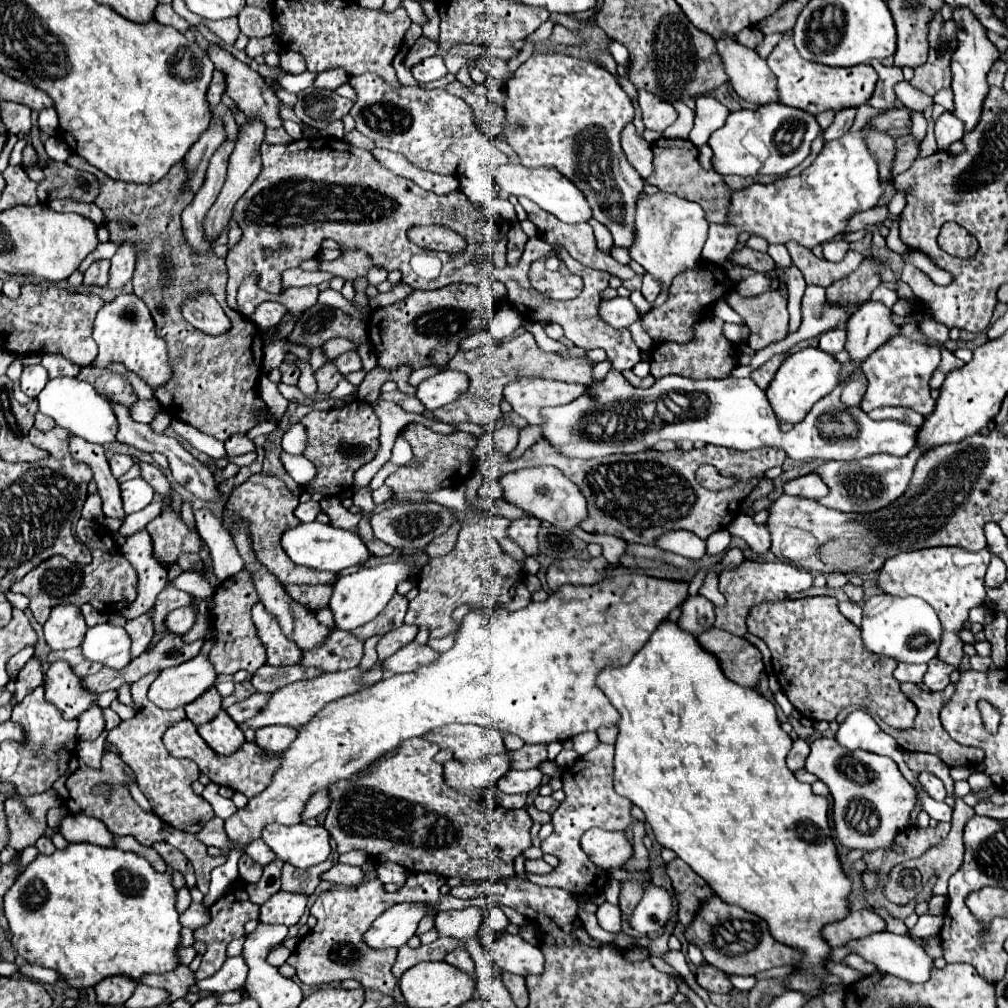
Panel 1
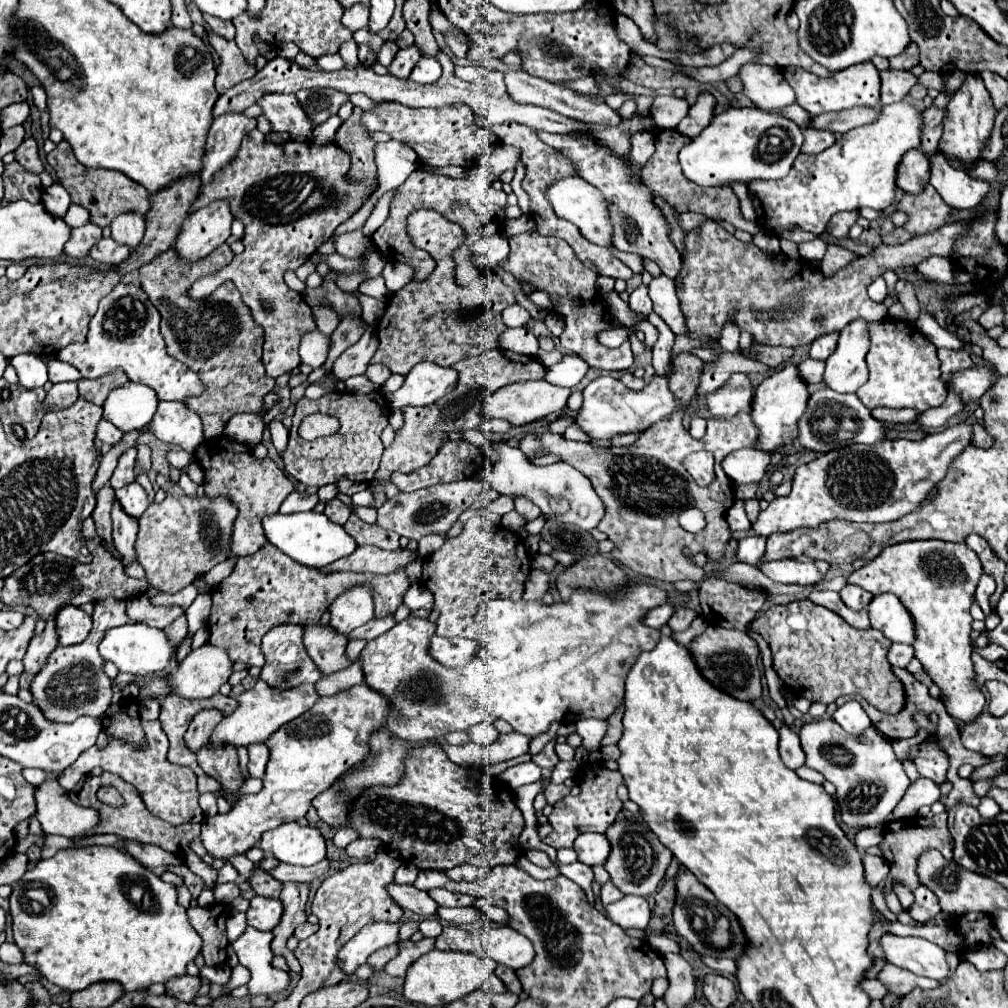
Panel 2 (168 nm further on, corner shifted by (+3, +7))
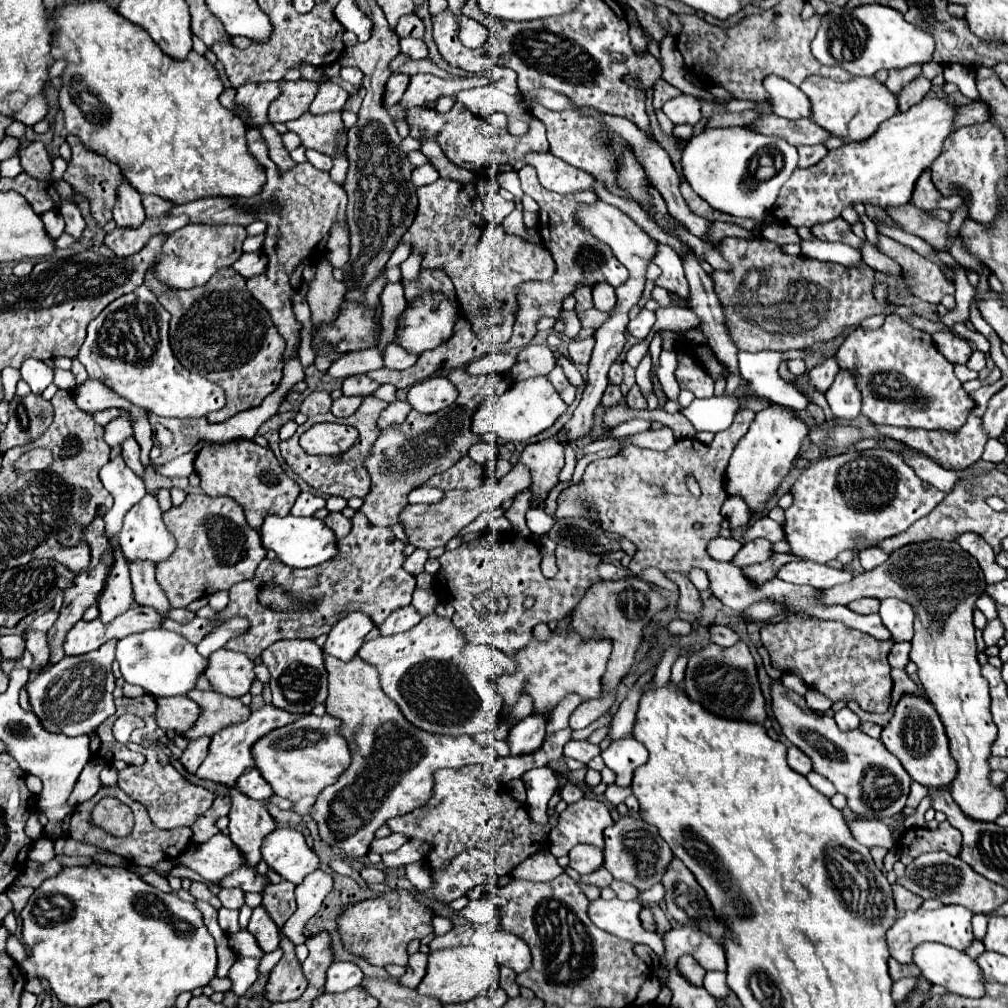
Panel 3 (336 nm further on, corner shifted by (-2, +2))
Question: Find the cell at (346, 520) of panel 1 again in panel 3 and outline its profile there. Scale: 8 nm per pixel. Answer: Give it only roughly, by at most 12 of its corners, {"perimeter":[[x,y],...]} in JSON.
{"perimeter":[[329,513],[325,525],[345,537],[351,531],[351,521],[341,513]]}

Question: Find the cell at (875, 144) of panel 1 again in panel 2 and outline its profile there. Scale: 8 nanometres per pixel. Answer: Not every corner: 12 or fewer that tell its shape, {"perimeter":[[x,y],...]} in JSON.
{"perimeter":[[908,150],[896,186],[918,194],[930,178],[930,160]]}

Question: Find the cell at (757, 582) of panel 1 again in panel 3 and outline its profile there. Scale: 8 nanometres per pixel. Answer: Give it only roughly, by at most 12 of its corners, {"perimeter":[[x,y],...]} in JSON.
{"perimeter":[[791,561],[777,577],[825,589],[851,581],[849,569]]}

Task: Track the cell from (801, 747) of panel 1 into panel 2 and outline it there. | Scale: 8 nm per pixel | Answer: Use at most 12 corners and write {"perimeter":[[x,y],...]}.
{"perimeter":[[780,728],[780,758],[792,770],[804,764],[800,738]]}

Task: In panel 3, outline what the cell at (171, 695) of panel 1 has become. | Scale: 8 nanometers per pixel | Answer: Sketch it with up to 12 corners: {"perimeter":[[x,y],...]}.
{"perimeter":[[219,649],[205,675],[217,693],[243,697],[255,681],[247,655]]}

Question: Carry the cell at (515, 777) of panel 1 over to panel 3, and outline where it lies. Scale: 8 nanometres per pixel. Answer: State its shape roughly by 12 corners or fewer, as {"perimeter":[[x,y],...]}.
{"perimeter":[[551,767],[531,769],[523,775],[527,811],[545,825],[547,803],[559,789]]}

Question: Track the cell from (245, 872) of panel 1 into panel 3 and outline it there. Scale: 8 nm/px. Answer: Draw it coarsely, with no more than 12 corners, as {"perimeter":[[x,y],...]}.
{"perimeter":[[267,885],[261,903],[277,927],[295,913],[295,885]]}

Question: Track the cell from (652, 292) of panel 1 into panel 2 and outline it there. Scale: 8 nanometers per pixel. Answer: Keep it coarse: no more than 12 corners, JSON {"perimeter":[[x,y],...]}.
{"perimeter":[[640,284],[628,300],[640,314],[652,312],[648,286]]}

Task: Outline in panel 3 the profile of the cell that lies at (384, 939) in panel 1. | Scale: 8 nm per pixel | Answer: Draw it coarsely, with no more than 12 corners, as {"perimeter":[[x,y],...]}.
{"perimeter":[[355,963],[327,969],[325,993],[343,993],[361,983]]}

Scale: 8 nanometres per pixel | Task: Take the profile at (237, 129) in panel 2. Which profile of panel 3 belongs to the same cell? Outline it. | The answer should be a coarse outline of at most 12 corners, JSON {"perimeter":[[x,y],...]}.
{"perimeter":[[281,81],[243,83],[237,103],[251,123],[267,123],[267,107],[281,95]]}

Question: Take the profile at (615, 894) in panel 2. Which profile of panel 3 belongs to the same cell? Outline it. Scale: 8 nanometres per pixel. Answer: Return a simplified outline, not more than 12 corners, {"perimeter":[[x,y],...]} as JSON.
{"perimeter":[[613,881],[611,889],[623,901],[639,897],[633,885],[625,881]]}

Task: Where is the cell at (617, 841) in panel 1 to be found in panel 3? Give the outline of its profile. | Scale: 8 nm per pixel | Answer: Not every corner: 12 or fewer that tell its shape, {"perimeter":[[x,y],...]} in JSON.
{"perimeter":[[577,845],[569,867],[579,875],[603,865],[603,849]]}

